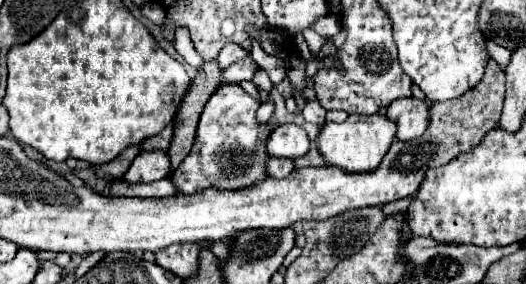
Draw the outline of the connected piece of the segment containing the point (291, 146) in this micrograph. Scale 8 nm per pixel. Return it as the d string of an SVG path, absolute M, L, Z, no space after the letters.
M297 124L277 126L267 138L267 154L277 158L297 160L309 150L309 136Z

